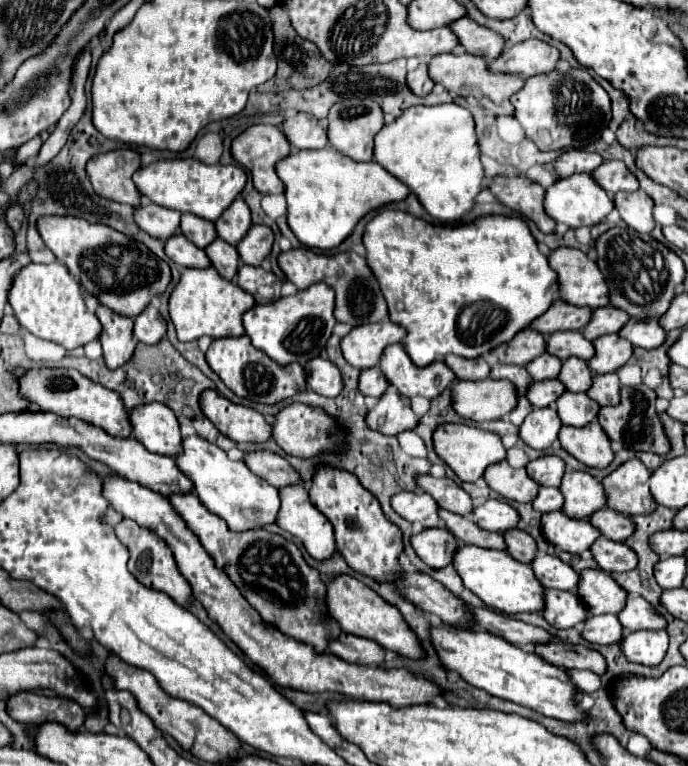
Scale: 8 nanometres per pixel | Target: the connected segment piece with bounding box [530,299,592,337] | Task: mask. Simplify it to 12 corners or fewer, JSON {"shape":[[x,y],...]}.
{"shape":[[558,299],[530,327],[580,331],[592,309]]}

